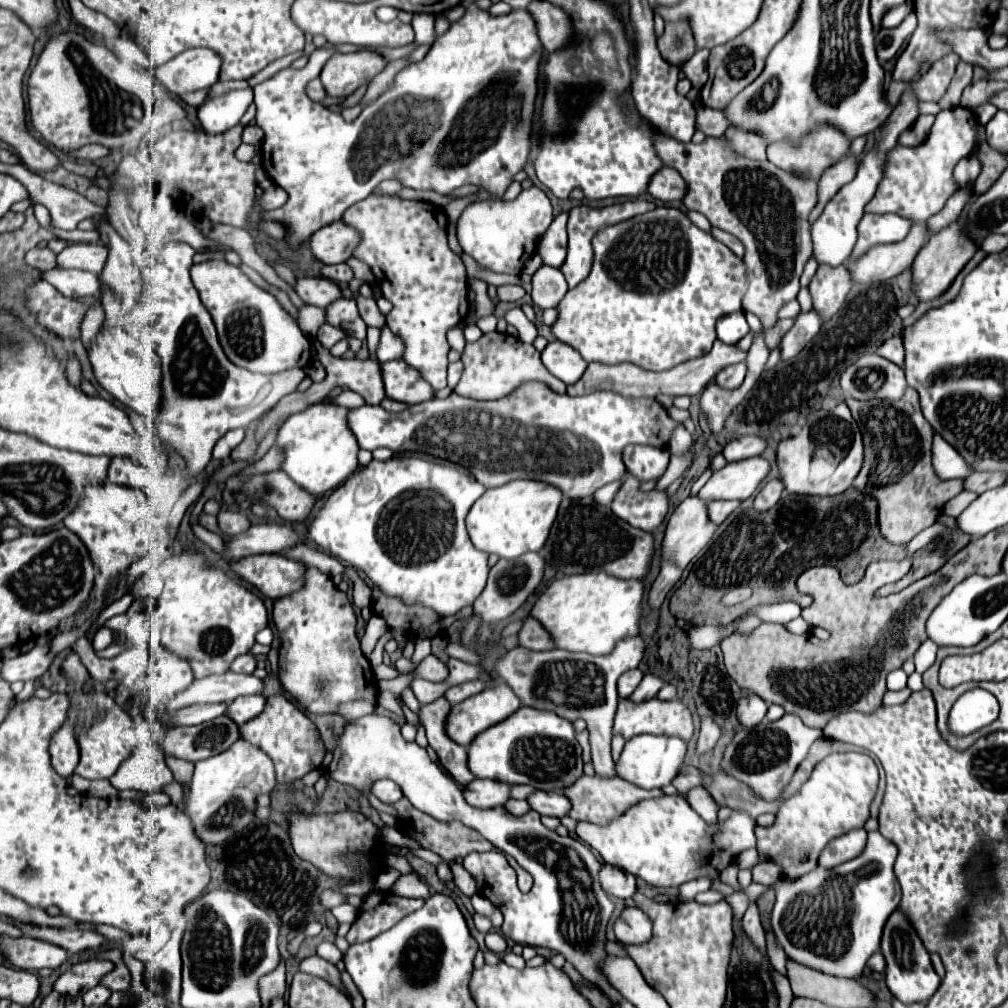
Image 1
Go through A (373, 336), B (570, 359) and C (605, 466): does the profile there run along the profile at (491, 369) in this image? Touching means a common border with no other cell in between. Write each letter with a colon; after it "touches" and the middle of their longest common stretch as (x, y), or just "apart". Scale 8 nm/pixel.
A: apart
B: touches (549, 371)
C: touches (510, 391)

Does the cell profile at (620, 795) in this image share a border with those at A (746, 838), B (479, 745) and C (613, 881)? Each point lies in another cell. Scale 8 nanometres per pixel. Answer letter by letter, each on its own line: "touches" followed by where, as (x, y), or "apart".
A: touches (622, 813)
B: touches (573, 782)
C: apart

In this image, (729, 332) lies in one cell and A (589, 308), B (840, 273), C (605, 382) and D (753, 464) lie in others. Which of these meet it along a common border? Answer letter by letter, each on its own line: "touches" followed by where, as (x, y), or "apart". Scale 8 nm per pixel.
A: touches (722, 317)
B: apart
C: touches (725, 343)
D: apart

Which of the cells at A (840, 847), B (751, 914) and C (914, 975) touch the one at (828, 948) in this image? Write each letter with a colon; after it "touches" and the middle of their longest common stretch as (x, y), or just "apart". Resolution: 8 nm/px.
A: touches (846, 861)
B: touches (766, 946)
C: touches (883, 928)

